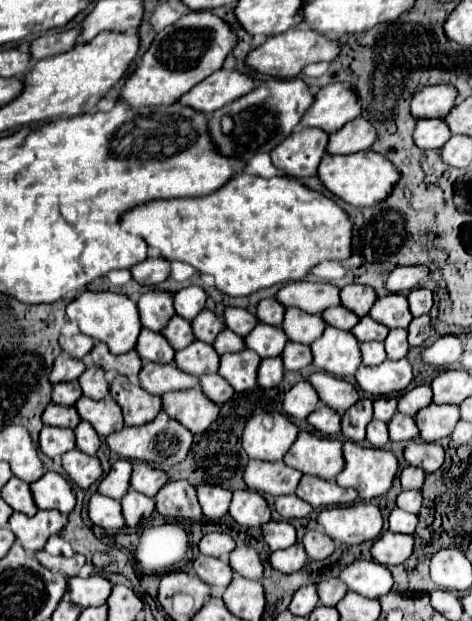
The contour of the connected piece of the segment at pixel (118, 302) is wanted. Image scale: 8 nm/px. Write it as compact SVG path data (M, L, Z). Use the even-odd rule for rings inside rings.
M84 291L78 299L74 299L68 305L66 311L68 311L68 319L76 321L84 335L90 335L96 341L104 341L114 355L128 353L130 349L136 347L136 339L140 335L142 323L140 323L138 307L130 297L110 291Z

